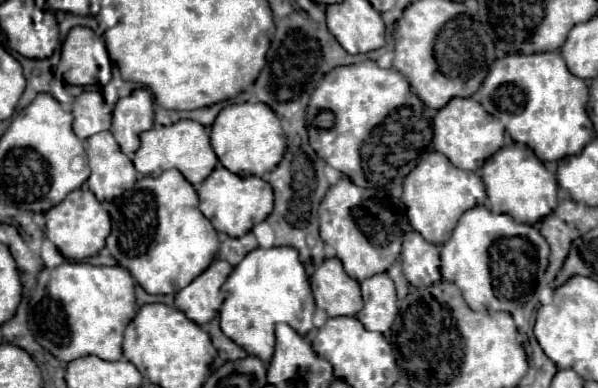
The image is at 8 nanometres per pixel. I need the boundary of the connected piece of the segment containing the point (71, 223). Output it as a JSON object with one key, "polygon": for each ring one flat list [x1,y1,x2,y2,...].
{"polygon":[[89,189,71,191,59,205,45,213,45,235,47,239,61,251,63,257,81,261,91,255,97,255,105,247,105,239,111,233,111,219,109,213,101,207,101,203,93,197]]}

